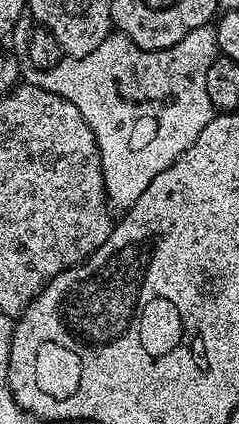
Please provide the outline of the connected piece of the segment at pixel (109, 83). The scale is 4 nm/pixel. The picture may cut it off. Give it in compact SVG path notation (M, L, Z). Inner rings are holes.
M209 25L166 49L141 49L124 33L113 31L91 55L65 57L50 69L29 67L23 77L79 107L97 140L105 196L114 210L124 211L211 123L215 110L207 99L207 69L218 56L217 30Z

